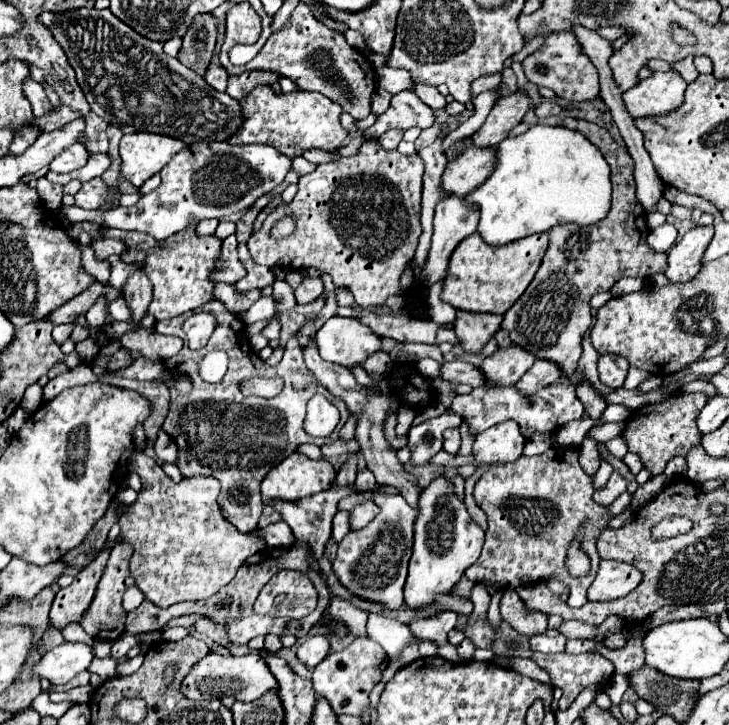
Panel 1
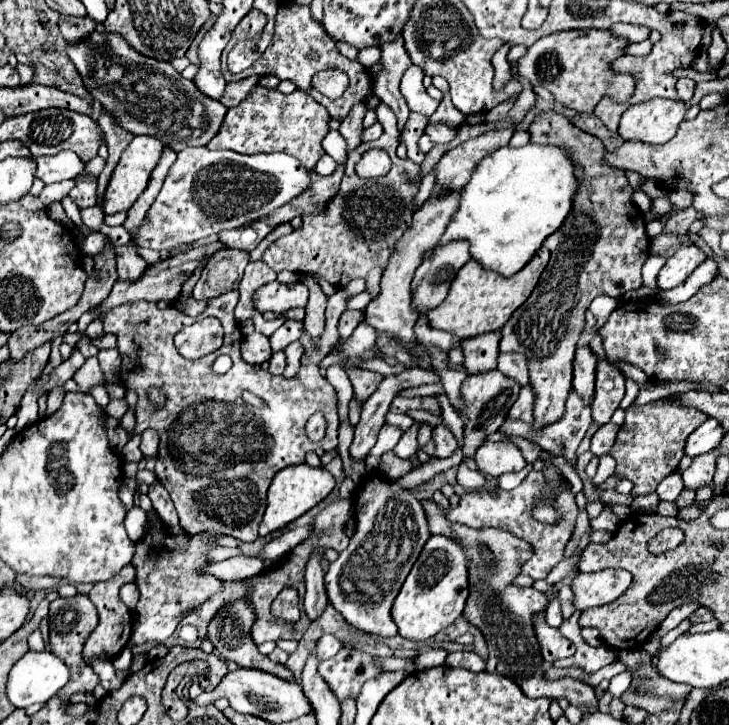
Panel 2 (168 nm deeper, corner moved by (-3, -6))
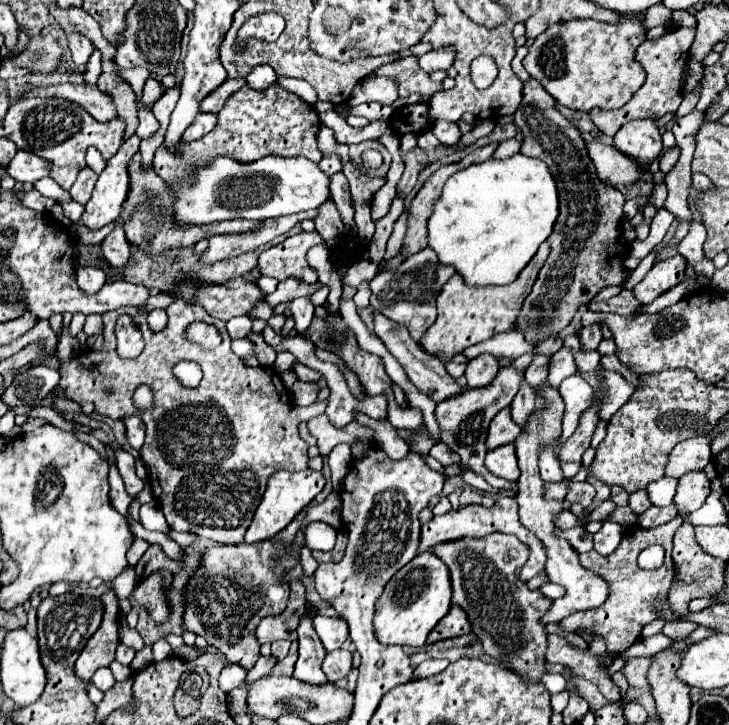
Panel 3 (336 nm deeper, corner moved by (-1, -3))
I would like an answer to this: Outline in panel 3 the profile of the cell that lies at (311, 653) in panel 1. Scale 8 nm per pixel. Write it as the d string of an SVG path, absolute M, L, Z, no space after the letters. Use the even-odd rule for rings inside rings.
M317 614L313 624L315 624L315 630L317 630L327 652L341 648L341 644L349 638L347 624L341 618L325 618L325 616Z

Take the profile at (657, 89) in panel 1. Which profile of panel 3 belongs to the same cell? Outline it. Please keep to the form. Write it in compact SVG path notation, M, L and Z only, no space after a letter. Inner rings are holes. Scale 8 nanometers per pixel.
M637 118L625 122L623 128L615 134L615 148L629 154L643 166L659 156L663 142L655 118Z

